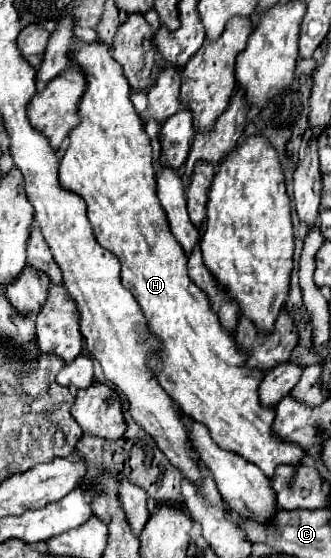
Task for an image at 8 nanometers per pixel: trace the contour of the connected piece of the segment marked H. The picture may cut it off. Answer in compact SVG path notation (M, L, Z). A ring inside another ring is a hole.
M80 39L76 41L78 49L72 53L74 65L80 65L86 73L88 89L80 101L80 125L70 133L70 147L66 149L60 161L60 185L68 191L74 191L84 197L88 205L88 221L94 229L96 241L114 253L122 265L122 285L134 295L138 305L142 307L144 317L148 319L150 331L160 337L164 343L164 351L152 359L152 369L166 389L174 403L186 413L186 425L194 431L194 449L212 471L212 477L222 493L222 499L230 505L232 511L242 515L244 519L256 521L266 525L278 513L276 493L270 485L274 471L278 465L292 465L298 467L306 457L306 451L290 441L282 441L272 431L272 423L276 417L276 407L262 407L258 399L258 387L264 379L264 373L258 369L246 367L246 353L238 349L232 333L222 327L218 315L214 315L210 299L206 291L202 291L190 277L188 277L188 257L184 249L178 245L174 235L170 233L166 213L156 197L156 177L152 179L152 145L150 137L144 131L144 123L140 115L134 111L130 103L130 85L122 75L122 67L114 61L110 49L104 43L84 45Z

